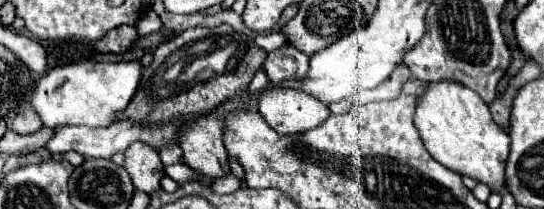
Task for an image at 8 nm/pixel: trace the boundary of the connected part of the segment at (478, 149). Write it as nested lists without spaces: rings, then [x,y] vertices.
[[[453,79],[429,81],[417,97],[415,127],[423,139],[425,149],[449,169],[469,175],[493,191],[503,189],[505,161],[509,155],[509,135],[491,119],[487,103],[469,87]]]

